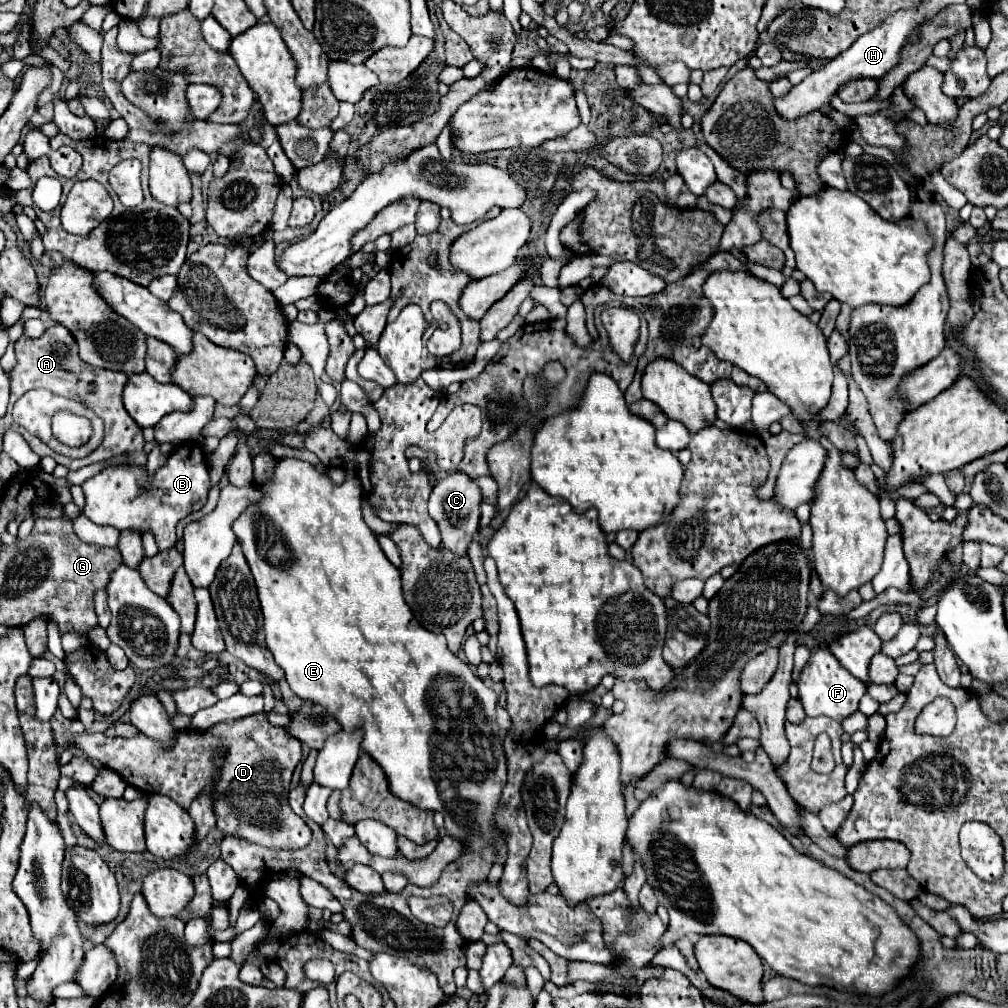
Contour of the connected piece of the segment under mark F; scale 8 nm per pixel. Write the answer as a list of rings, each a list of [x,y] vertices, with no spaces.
[[[817,648],[811,654],[807,666],[801,672],[797,688],[799,700],[807,716],[829,716],[837,722],[843,722],[847,716],[857,712],[859,700],[867,692],[867,686],[863,686],[863,682],[859,682],[851,672],[847,672],[827,648]]]

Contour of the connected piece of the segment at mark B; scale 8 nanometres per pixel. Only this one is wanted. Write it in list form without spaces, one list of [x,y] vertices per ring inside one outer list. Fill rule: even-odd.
[[[177,446],[167,464],[157,470],[153,482],[149,482],[147,472],[139,470],[137,466],[107,466],[97,476],[89,478],[81,488],[87,498],[83,514],[91,522],[99,526],[115,526],[117,530],[151,530],[155,534],[159,552],[165,552],[177,542],[175,528],[179,520],[205,506],[209,472],[201,448]]]

